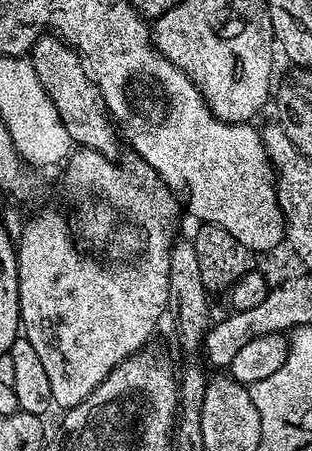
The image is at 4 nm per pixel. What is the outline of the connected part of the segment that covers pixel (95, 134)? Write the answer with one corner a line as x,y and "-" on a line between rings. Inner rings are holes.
47,32
36,40
36,44
28,52
32,68
36,68
36,76
40,78
40,85
52,100
55,110
64,124
71,143
84,150
95,150
105,158
114,158
120,147
116,127
109,114
98,85
90,78
85,65
73,46
67,46
61,38

